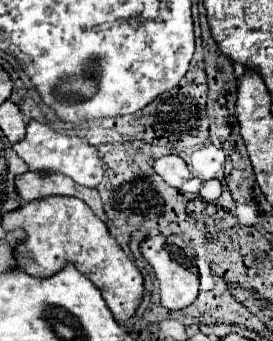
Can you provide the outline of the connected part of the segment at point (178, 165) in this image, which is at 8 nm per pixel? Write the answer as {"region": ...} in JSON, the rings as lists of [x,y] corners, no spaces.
{"region":[[[167,155],[167,157],[159,157],[153,163],[153,169],[157,171],[157,175],[163,177],[165,183],[169,183],[171,187],[181,187],[187,179],[191,179],[191,173],[185,165],[185,161],[179,155]]]}

